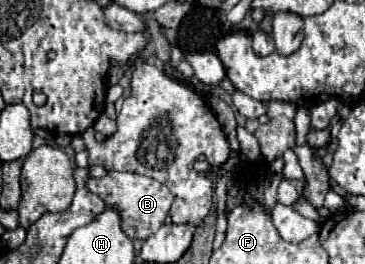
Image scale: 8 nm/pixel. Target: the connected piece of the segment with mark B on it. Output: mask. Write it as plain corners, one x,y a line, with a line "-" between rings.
108,172
104,178
88,178
86,188
92,194
98,194
106,204
116,204
120,208
122,228
126,230
126,236
132,240
146,240
152,232
156,232
164,224
174,202
172,192
164,184
160,184
154,178
132,172

